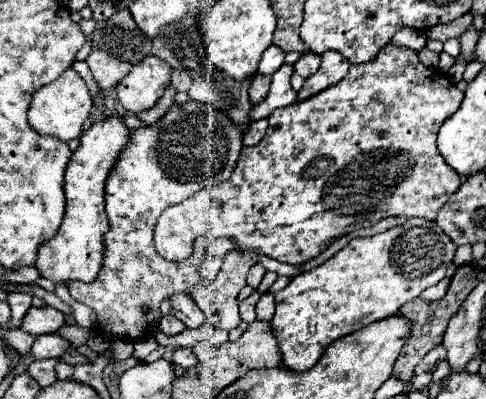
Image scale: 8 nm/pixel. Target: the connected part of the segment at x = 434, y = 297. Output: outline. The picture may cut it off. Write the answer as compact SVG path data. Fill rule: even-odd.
M444 277L444 279L442 279L440 283L436 283L434 287L424 289L420 297L422 297L424 301L438 301L438 299L442 299L442 297L446 295L446 291L448 291L448 283L450 283L450 279Z

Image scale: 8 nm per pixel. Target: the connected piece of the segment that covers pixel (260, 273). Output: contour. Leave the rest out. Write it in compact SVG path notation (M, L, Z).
M256 263L256 265L250 269L250 273L248 273L246 285L248 285L248 287L252 287L252 289L256 291L256 289L258 289L258 285L260 285L260 281L262 281L262 277L264 277L264 273L266 273L266 269L264 269L260 263Z

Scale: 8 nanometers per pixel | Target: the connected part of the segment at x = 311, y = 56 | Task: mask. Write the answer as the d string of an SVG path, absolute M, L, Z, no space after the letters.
M304 53L296 63L294 63L294 71L298 75L302 75L304 79L312 77L320 67L320 57L316 53Z

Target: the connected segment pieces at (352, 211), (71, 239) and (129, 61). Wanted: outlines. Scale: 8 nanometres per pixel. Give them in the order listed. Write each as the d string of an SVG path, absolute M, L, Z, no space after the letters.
M392 43L382 47L380 55L376 55L376 59L372 59L372 61L360 65L360 67L352 65L348 75L340 83L320 91L312 99L276 109L268 117L270 127L268 127L264 139L254 147L244 147L242 149L238 165L236 165L236 169L234 169L234 173L230 175L228 181L224 181L220 185L214 185L214 187L208 187L208 189L202 189L200 193L192 195L190 199L164 209L158 223L156 223L156 233L154 233L158 255L168 259L168 261L184 261L192 255L192 245L194 245L196 237L206 237L208 241L228 237L228 239L234 239L236 249L260 251L262 255L266 255L270 259L276 259L280 263L302 265L302 263L318 257L322 251L326 251L334 239L338 239L338 237L342 237L342 235L346 235L346 233L350 233L358 227L372 227L380 219L386 219L386 217L404 217L404 219L420 217L420 219L434 221L440 207L444 207L448 197L462 185L462 177L456 175L456 171L452 171L452 167L446 165L446 161L442 159L442 155L438 153L438 147L436 147L436 135L438 135L442 123L460 107L462 97L464 97L464 93L446 75L442 75L438 69L424 67L420 63L416 51L406 49L406 47L398 47L398 45L392 45Z
M110 117L94 123L80 137L80 147L72 153L72 159L66 167L66 213L58 233L40 245L34 267L44 279L54 283L84 281L92 283L104 261L104 243L102 235L108 231L108 219L104 211L104 185L114 167L120 149L128 143L130 129L120 117Z
M122 9L122 11L114 13L110 19L98 21L98 25L92 33L92 53L88 55L86 63L92 71L98 87L112 89L114 85L118 85L118 81L122 77L126 77L130 73L130 69L136 63L140 63L148 55L150 55L150 39L138 29L130 11Z

